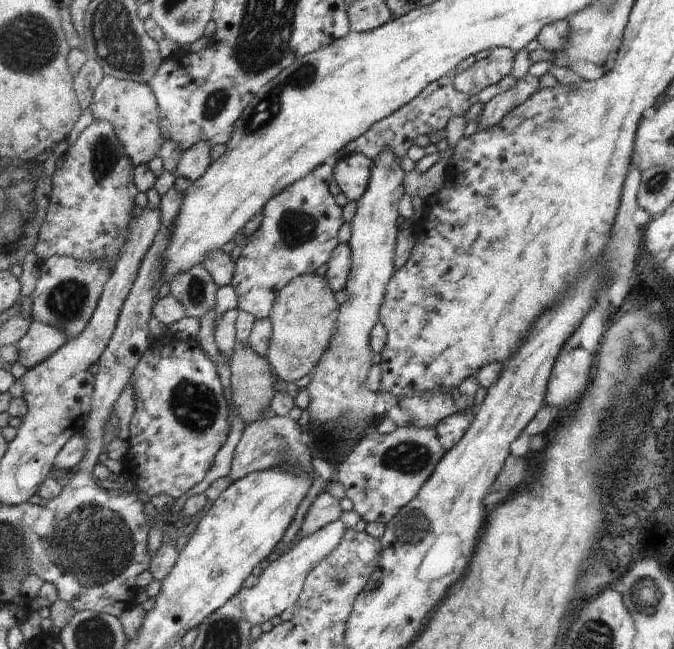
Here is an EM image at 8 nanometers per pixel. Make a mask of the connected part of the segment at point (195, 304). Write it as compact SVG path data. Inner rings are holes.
M202 264L173 276L170 281L171 294L184 304L187 317L197 320L215 310L219 288Z

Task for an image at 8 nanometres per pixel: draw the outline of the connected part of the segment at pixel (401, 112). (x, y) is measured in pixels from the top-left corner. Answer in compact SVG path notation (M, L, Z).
M445 75L443 78L429 84L427 88L415 100L409 102L379 122L376 122L369 132L366 132L361 138L357 138L351 144L347 144L339 154L329 157L326 160L327 164L335 166L341 158L349 156L349 154L355 154L355 152L361 152L365 156L369 156L372 161L379 158L381 152L393 152L397 158L403 158L408 156L409 149L414 145L415 138L419 135L427 134L441 134L445 131L447 122L452 117L463 117L467 114L471 105L469 98L471 95L466 95L464 92L459 92L458 88L455 88L453 75Z

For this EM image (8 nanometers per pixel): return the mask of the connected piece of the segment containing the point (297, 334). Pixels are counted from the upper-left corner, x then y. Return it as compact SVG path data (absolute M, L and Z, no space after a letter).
M315 273L298 276L278 295L270 316L273 336L267 352L267 358L278 378L289 382L305 378L314 372L329 350L340 315L340 304L335 300L333 292L327 276Z

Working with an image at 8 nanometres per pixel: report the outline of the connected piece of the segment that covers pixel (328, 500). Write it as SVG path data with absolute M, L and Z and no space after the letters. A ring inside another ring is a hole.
M325 490L320 493L304 515L303 523L297 533L296 541L313 536L328 524L343 516L341 502Z

